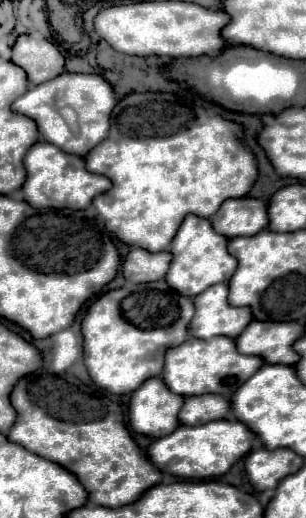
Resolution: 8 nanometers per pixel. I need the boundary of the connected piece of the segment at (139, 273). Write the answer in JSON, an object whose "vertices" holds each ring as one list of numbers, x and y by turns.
{"vertices":[[133,248,123,260,123,276,129,282,155,282,163,280,169,272,173,254,169,250,149,252,143,248]]}

